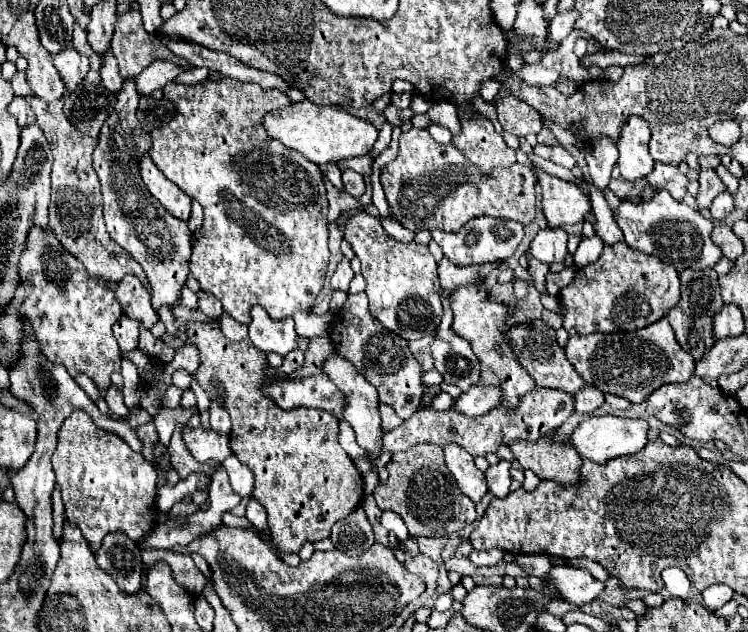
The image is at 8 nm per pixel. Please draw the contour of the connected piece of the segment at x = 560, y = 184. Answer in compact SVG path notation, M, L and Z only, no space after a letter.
M536 170L536 176L542 186L542 212L550 228L584 222L584 216L590 212L590 200L576 184L542 170Z

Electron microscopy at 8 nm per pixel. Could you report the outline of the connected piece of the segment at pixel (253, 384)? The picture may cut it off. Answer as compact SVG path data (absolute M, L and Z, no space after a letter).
M192 322L188 336L200 350L202 364L196 370L200 386L210 398L218 392L216 386L226 394L224 406L232 418L232 452L254 474L252 498L266 508L276 552L300 552L304 542L328 538L332 524L348 516L364 498L364 478L338 442L338 418L316 408L282 410L266 398L260 386L274 378L262 372L268 364L266 356L252 348L248 338L242 342L226 340L218 322Z

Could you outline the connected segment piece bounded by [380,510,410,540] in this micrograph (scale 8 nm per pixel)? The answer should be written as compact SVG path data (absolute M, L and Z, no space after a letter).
M382 510L380 524L382 524L388 532L396 532L398 540L408 540L408 538L410 538L410 534L408 534L408 530L406 530L404 520L402 520L396 512L392 512L392 510Z

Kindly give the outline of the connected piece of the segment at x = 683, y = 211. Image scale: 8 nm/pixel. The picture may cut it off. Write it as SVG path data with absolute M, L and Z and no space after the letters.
M658 190L652 200L640 200L638 204L624 198L614 210L614 220L624 232L624 242L628 246L644 254L652 254L658 260L672 264L676 270L680 270L684 262L688 262L694 270L712 268L722 258L720 248L710 240L710 232L714 228L712 220L704 218L698 210L674 200L670 192Z

